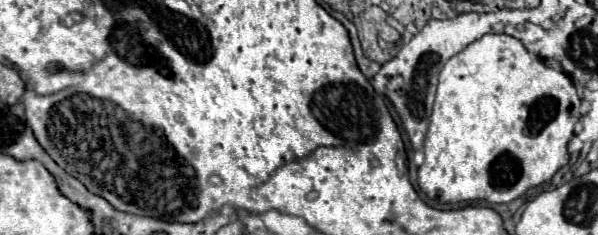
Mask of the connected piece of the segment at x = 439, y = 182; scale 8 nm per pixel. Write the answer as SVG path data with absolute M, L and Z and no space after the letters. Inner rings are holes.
M484 35L456 53L440 71L434 111L424 141L426 159L418 169L418 185L428 197L442 203L510 203L528 189L550 181L568 163L570 153L566 145L580 117L580 97L564 71L548 67L512 35Z

